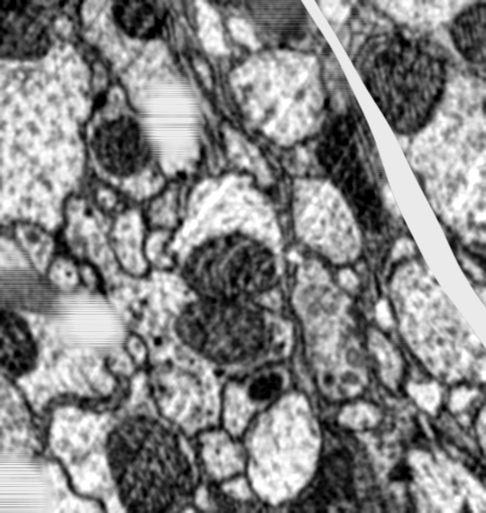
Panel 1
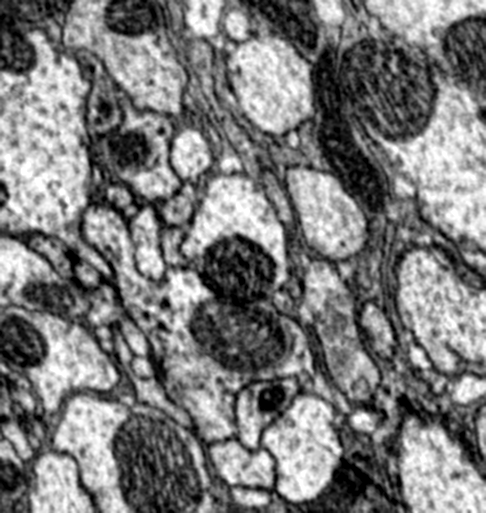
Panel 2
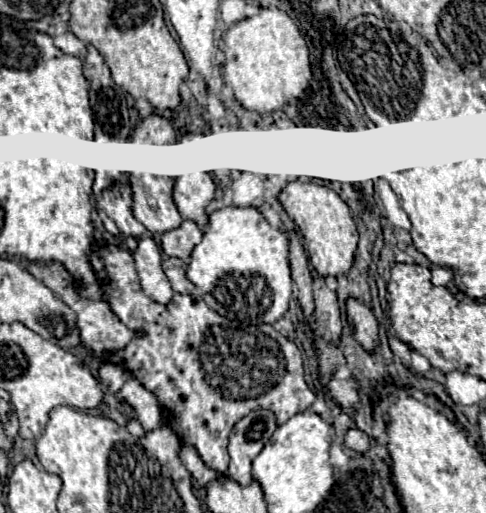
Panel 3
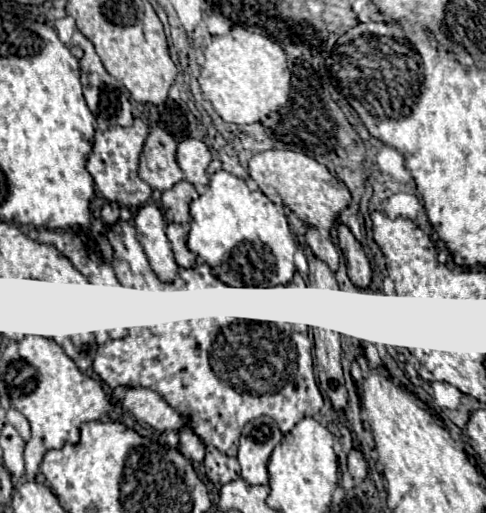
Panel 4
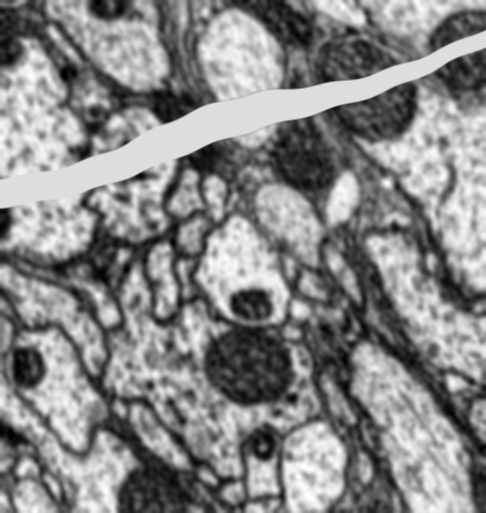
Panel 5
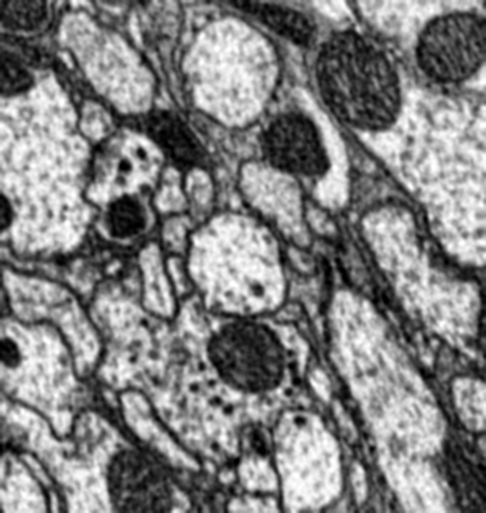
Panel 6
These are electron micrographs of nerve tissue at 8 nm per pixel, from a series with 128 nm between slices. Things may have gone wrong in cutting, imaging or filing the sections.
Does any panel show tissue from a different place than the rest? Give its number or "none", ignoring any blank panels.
none

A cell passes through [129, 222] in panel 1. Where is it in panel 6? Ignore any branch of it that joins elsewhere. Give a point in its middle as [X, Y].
[159, 298]

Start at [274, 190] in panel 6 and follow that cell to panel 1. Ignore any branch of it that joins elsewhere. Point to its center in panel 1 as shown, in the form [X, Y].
[324, 219]

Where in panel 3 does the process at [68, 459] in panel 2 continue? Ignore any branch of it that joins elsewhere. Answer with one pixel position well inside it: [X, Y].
[32, 491]

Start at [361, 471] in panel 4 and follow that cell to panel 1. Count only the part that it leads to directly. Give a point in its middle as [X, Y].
[358, 415]

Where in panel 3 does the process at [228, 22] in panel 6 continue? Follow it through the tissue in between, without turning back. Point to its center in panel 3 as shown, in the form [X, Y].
[270, 64]

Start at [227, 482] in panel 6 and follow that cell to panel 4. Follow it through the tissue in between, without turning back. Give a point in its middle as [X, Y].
[219, 467]

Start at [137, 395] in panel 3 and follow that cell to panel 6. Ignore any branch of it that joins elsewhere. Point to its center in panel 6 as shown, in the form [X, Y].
[136, 409]

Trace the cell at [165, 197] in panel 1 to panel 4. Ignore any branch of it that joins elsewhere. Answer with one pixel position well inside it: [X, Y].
[176, 200]

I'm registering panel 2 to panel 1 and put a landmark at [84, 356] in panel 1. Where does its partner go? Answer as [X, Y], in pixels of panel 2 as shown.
[97, 348]

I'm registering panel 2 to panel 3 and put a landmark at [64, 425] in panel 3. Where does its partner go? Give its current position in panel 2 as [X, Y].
[76, 416]

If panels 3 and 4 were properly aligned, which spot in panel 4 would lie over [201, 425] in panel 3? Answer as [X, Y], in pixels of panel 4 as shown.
[212, 411]

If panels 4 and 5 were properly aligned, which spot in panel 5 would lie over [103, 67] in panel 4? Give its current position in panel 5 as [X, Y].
[95, 61]

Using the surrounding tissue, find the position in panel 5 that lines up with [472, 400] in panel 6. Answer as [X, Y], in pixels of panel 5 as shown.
[481, 413]

